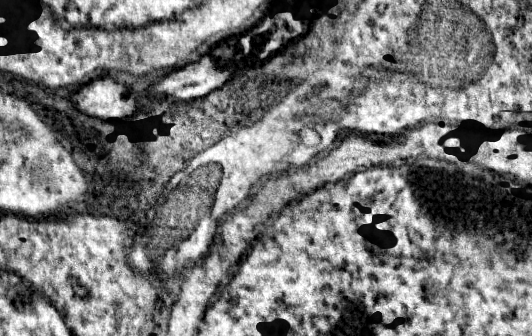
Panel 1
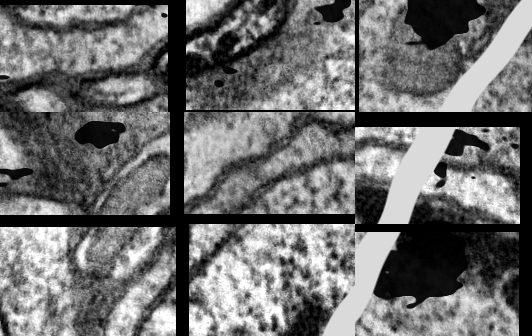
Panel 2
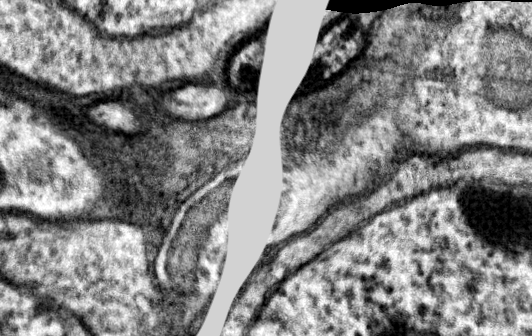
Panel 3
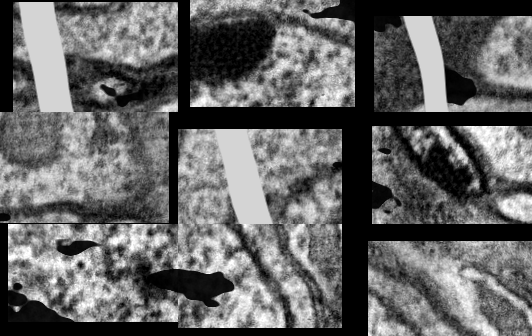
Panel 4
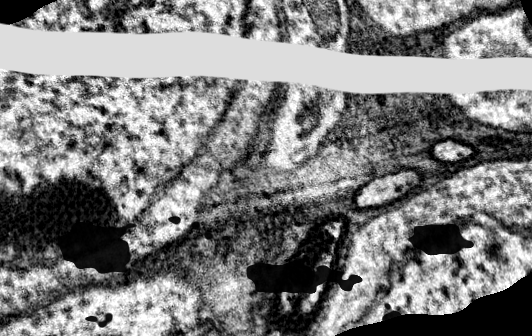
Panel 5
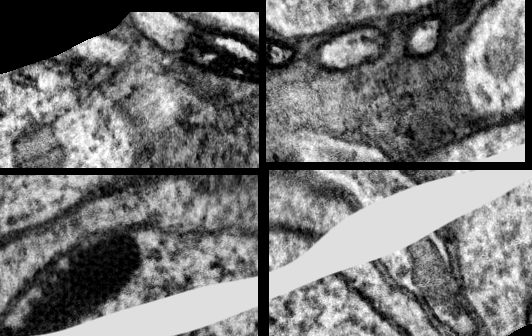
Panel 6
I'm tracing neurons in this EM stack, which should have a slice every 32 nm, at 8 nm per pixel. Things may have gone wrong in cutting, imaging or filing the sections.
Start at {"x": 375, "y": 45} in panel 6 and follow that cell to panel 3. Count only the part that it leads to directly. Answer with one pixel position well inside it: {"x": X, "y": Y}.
{"x": 198, "y": 101}

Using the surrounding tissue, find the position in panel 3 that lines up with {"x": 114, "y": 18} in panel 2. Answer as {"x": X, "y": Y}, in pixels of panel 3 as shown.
{"x": 177, "y": 21}

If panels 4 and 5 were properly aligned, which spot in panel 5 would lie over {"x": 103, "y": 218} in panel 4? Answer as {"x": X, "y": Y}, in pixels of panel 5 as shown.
{"x": 153, "y": 247}

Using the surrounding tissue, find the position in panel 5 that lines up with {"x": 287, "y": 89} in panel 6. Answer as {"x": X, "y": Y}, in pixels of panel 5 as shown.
{"x": 316, "y": 195}

